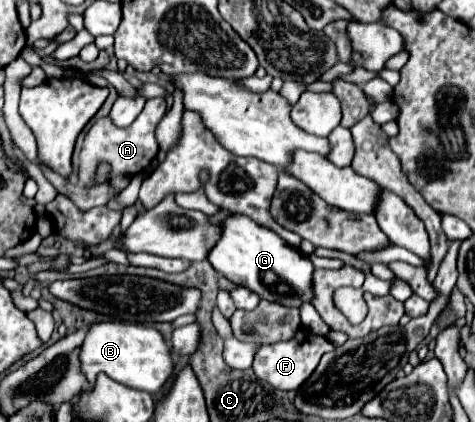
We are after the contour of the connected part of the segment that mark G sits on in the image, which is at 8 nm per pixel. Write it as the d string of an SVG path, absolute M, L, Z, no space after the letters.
M220 212L212 218L224 226L220 242L212 248L208 256L210 264L220 274L224 274L228 280L232 280L238 286L256 292L262 300L278 302L280 306L300 308L302 304L312 304L314 264L308 256L282 242L282 238L276 232L258 226L256 222L252 222L242 214Z

